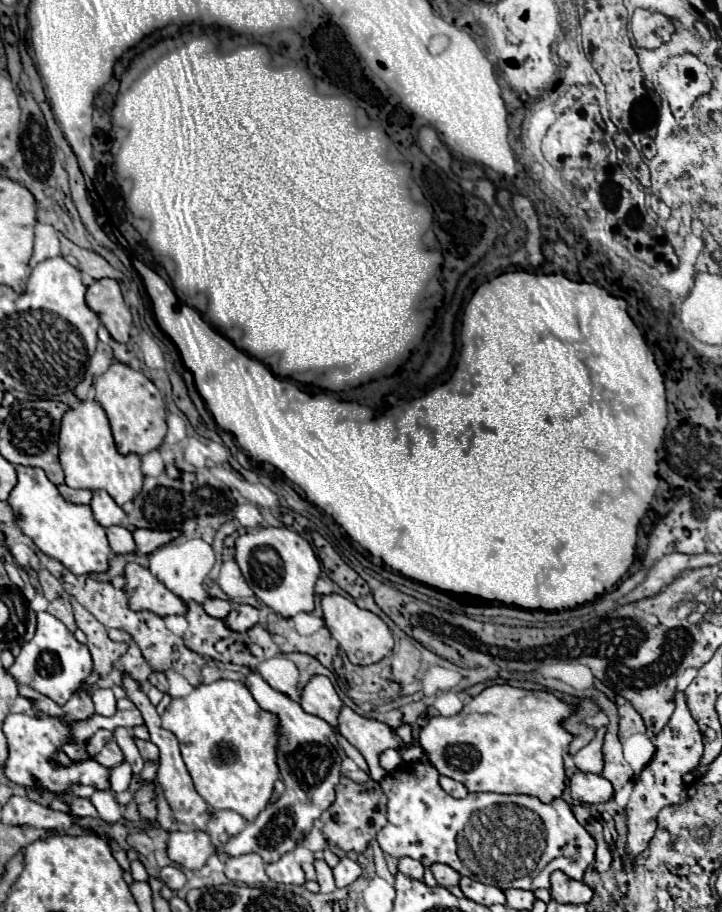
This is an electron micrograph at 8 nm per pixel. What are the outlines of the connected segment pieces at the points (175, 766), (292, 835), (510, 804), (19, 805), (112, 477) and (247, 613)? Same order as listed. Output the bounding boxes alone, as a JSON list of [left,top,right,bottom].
[[124,676,212,830],[222,672,340,864],[378,762,596,890],[2,796,76,830],[60,402,142,506],[224,604,258,632]]

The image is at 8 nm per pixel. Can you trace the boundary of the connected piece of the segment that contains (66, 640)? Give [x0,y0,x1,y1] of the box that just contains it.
[6,612,92,706]

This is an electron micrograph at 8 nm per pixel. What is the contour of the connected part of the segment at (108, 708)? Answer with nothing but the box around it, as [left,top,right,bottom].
[92,690,114,716]

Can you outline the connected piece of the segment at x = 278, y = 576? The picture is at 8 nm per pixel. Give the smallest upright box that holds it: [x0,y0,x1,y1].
[234,528,320,618]

